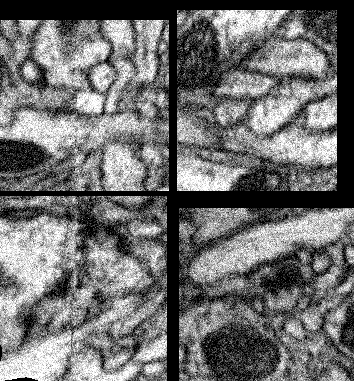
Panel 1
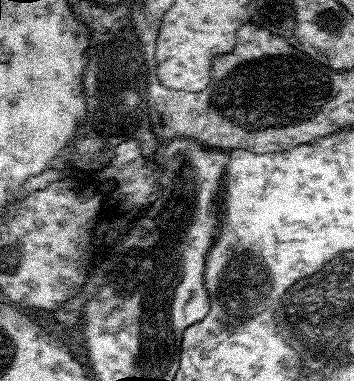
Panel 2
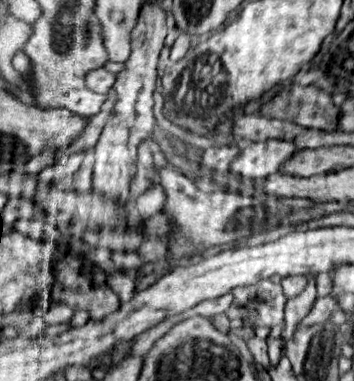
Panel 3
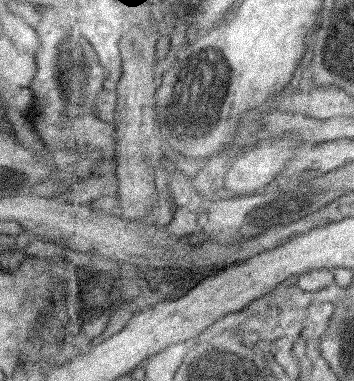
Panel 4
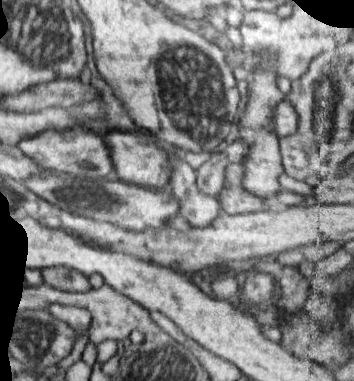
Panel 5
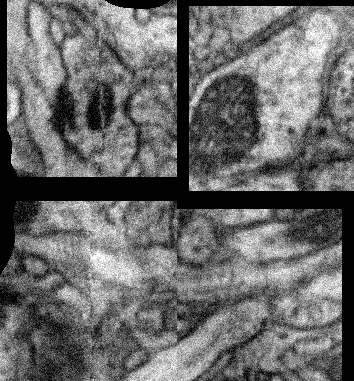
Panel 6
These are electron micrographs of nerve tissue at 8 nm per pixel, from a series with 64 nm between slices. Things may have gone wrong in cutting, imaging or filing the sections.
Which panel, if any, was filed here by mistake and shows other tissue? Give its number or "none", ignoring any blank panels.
2

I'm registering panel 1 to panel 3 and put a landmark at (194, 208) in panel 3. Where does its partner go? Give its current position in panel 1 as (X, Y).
(204, 177)

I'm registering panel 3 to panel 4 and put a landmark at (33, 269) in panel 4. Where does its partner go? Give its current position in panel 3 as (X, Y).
(14, 242)

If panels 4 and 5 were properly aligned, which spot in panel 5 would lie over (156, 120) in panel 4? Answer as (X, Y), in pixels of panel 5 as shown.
(233, 120)

